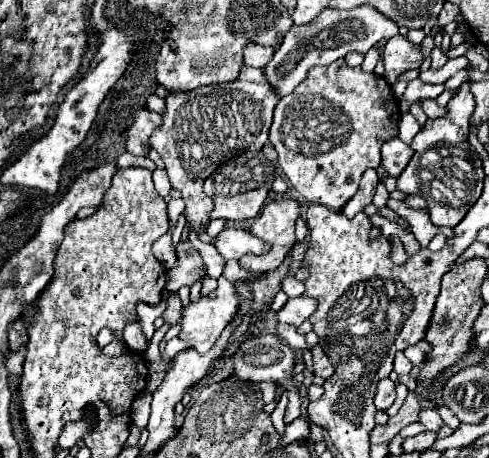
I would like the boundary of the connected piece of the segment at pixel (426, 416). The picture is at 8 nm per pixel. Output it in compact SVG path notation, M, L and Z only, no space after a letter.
M423 409L419 414L419 422L421 422L421 424L425 424L425 426L427 426L427 430L433 430L433 432L437 432L439 428L443 428L443 426L445 426L445 422L441 420L441 416L439 416L436 409Z

